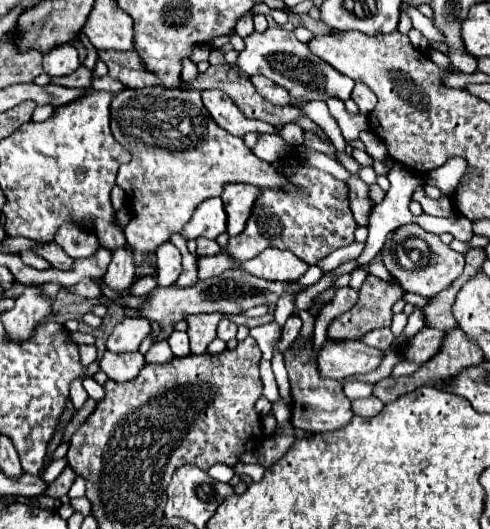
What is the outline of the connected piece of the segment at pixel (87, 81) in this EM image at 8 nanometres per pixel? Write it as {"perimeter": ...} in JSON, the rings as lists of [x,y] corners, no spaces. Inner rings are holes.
{"perimeter":[[[79,66],[73,74],[67,76],[59,76],[59,78],[51,78],[53,84],[61,84],[65,88],[89,88],[91,86],[91,72],[85,66]]]}

